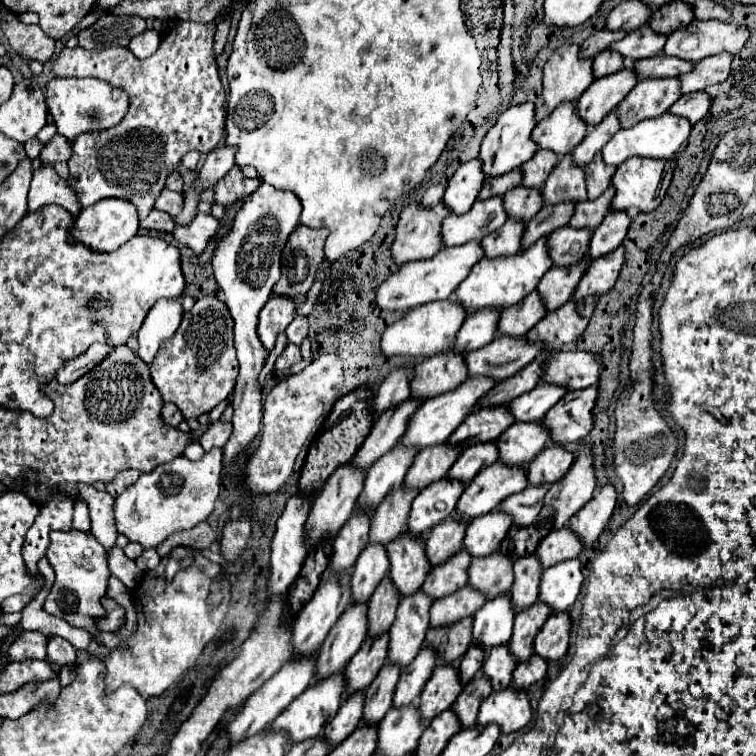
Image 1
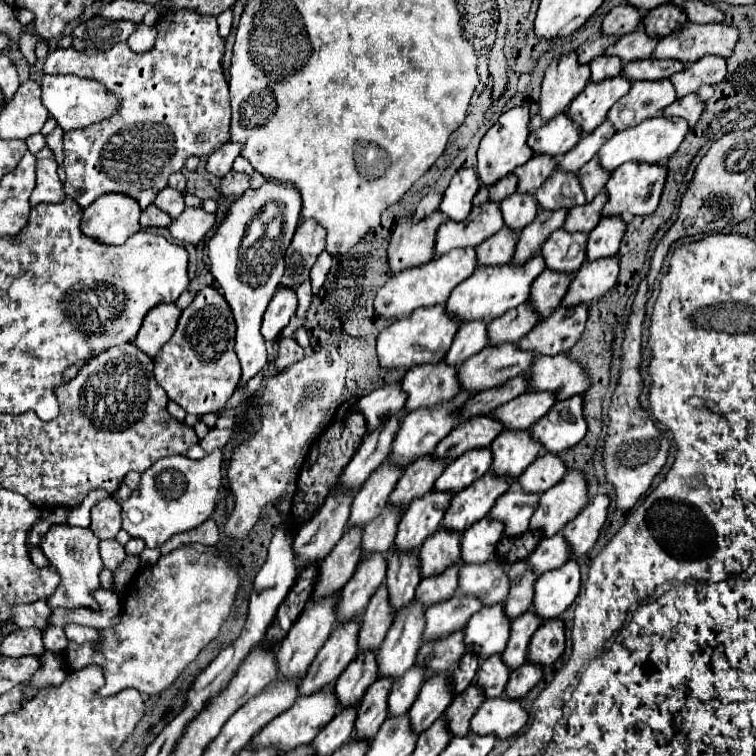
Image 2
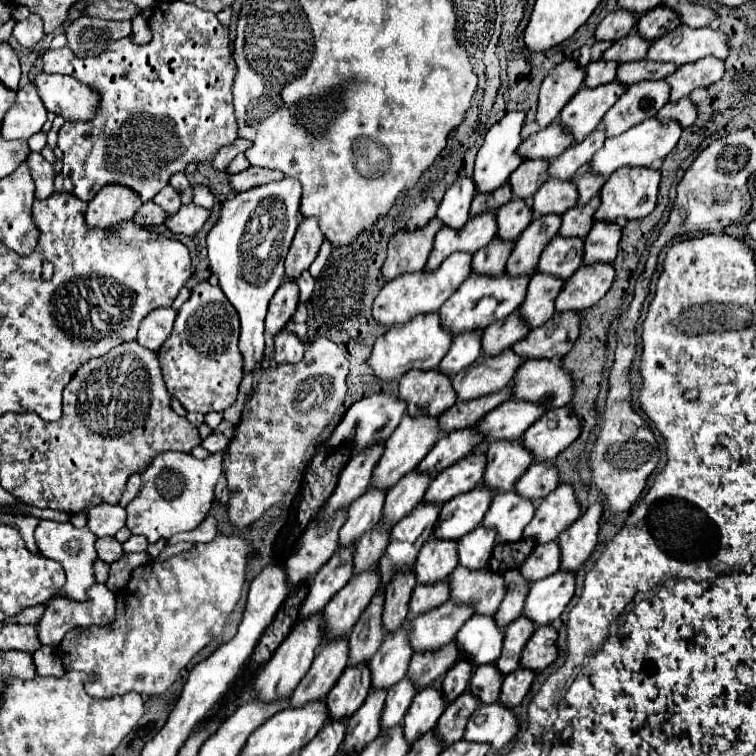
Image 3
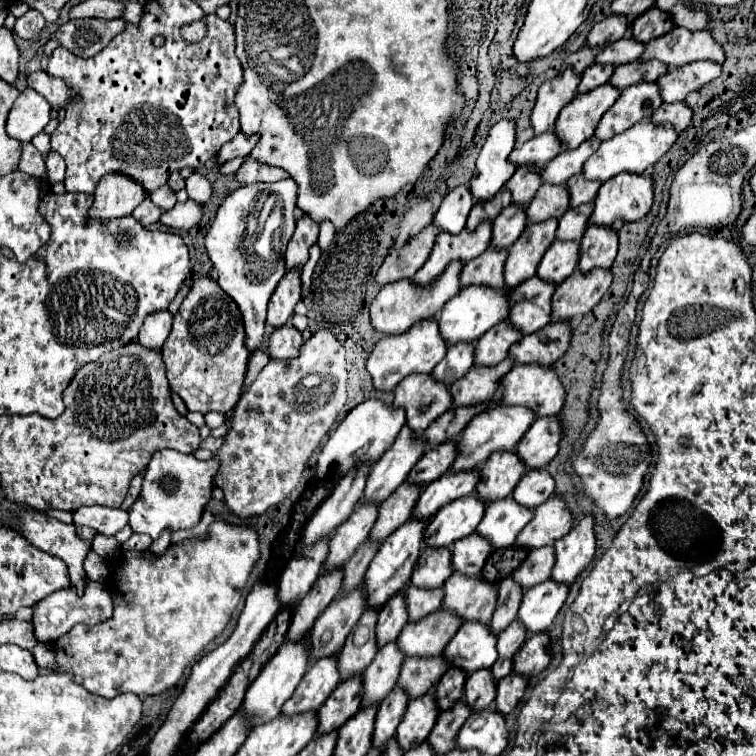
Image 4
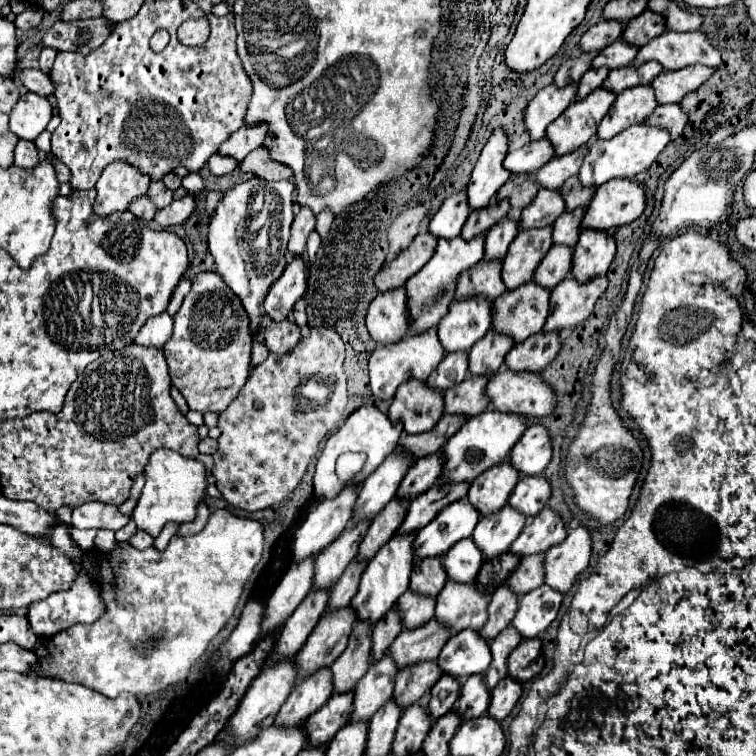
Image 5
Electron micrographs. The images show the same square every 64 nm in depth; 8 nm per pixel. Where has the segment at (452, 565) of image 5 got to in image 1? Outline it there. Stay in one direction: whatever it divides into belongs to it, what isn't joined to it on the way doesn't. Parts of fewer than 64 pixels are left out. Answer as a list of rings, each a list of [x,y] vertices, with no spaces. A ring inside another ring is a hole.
[[[492,510],[470,522],[464,546],[472,556],[488,556],[500,548],[500,542],[512,526],[512,516],[502,510]]]

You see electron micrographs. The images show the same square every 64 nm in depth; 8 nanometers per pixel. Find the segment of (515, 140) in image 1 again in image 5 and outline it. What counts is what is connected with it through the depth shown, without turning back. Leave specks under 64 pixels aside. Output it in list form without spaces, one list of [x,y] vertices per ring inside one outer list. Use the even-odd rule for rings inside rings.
[[[496,128],[474,166],[472,180],[466,190],[472,210],[488,206],[490,200],[496,196],[498,188],[508,182],[510,172],[504,170],[502,166],[506,152],[508,152],[508,136],[502,128]]]

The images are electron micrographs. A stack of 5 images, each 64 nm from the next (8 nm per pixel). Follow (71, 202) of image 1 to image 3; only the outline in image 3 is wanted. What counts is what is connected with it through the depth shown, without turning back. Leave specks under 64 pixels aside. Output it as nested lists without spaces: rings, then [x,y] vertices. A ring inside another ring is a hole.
[[[30,152],[28,154],[28,164],[32,168],[32,178],[36,182],[36,198],[44,200],[50,198],[56,188],[54,188],[54,166],[50,162],[46,162],[38,152]]]

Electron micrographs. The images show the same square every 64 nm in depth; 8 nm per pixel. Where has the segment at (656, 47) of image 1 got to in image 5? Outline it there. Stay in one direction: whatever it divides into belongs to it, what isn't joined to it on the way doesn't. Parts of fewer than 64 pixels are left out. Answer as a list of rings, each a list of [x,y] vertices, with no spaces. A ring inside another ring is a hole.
[[[616,40],[616,42],[612,42],[610,46],[606,46],[604,50],[598,52],[598,56],[592,60],[592,66],[594,66],[594,68],[608,66],[610,70],[628,66],[628,64],[632,64],[632,60],[636,58],[638,50],[640,50],[640,48],[634,46],[634,44],[628,44],[628,42],[624,42],[624,40]]]

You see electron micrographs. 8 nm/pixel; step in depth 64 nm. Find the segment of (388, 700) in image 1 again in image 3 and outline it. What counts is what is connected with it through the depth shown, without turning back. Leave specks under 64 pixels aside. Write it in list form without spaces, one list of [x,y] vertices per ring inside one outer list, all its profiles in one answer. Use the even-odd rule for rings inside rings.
[[[386,690],[370,692],[368,698],[364,700],[364,704],[360,706],[360,710],[356,710],[356,714],[352,714],[352,718],[348,722],[348,732],[346,732],[346,738],[342,744],[342,752],[346,752],[346,754],[360,752],[360,750],[364,750],[364,746],[368,742],[372,742],[372,738],[376,738],[380,734],[384,698],[386,698]]]

